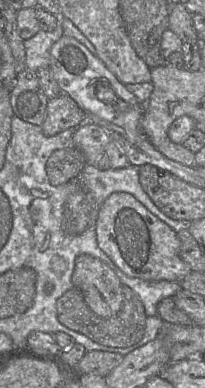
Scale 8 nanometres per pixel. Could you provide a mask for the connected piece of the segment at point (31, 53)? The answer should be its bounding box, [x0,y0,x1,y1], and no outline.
[23,18,63,71]

